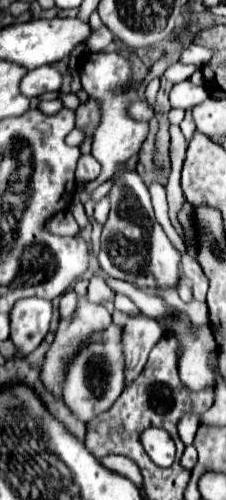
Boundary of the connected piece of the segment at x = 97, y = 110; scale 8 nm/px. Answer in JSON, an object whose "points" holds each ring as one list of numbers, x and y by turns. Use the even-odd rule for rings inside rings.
{"points":[[87,98,87,102,81,104,75,112,77,112,77,128,83,128,87,134,85,142,81,144,81,152,91,154,93,134,101,122,101,106,99,106,99,102,93,102,93,98]]}

